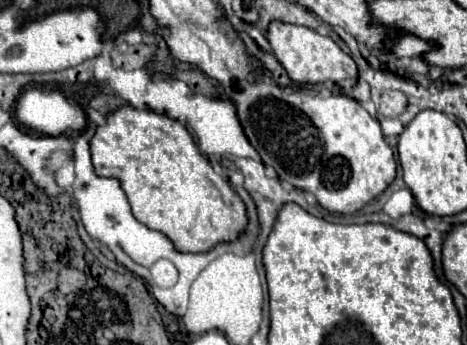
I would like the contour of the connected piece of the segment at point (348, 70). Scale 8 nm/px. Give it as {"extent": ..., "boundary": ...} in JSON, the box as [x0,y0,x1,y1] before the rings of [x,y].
{"extent":[266,21,358,83],"boundary":[[[272,21],[266,33],[266,39],[270,41],[276,59],[288,71],[288,77],[296,83],[322,83],[328,79],[334,83],[340,83],[348,77],[358,77],[358,67],[354,59],[348,53],[344,53],[330,37],[320,35],[314,29]]]}

